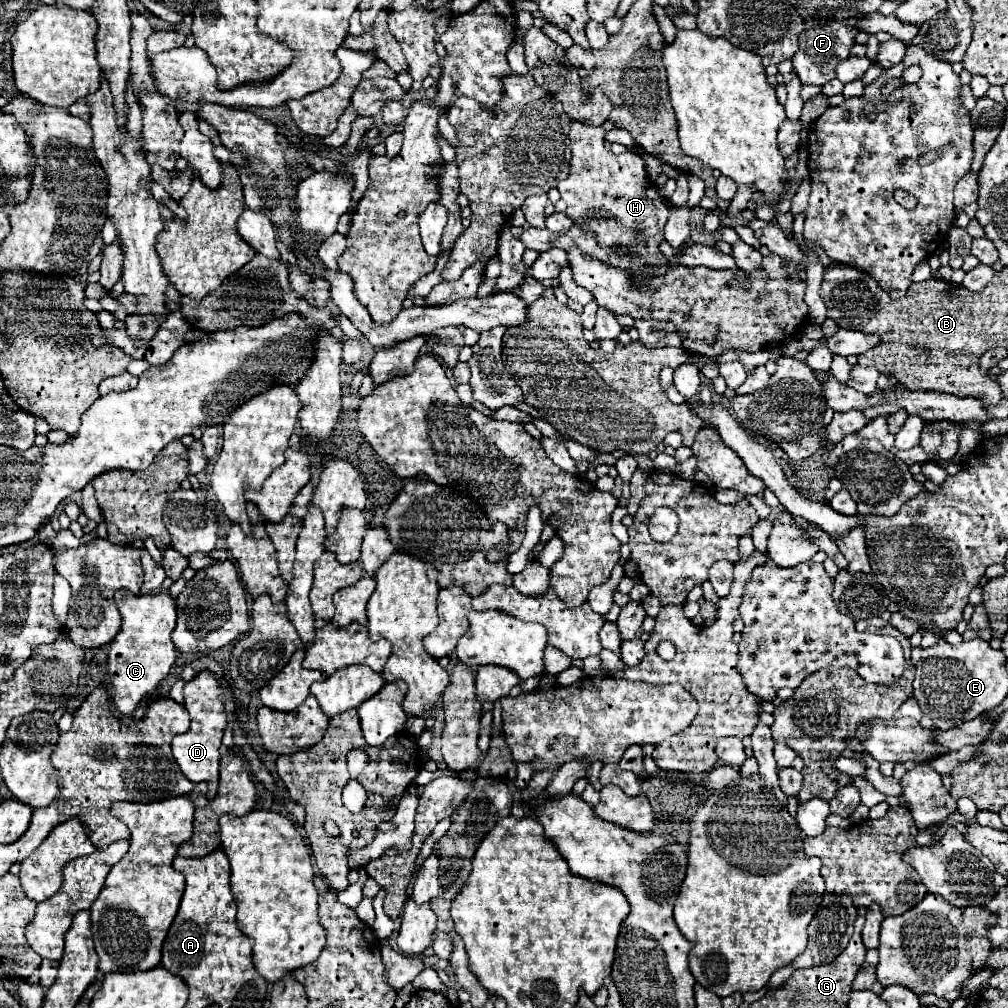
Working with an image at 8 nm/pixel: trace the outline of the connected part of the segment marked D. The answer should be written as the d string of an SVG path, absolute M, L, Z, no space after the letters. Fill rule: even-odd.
M200 671L192 681L184 687L184 707L190 713L190 729L182 735L176 735L172 739L172 753L176 763L180 765L182 773L192 781L200 783L206 781L208 787L208 799L216 797L218 789L218 765L220 765L220 745L222 735L226 731L226 713L224 705L218 695L218 681L212 671Z

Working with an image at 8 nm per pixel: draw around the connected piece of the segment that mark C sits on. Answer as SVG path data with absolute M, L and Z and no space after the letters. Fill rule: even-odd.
M116 591L114 601L122 615L122 627L114 641L108 645L108 673L112 681L112 703L122 715L132 715L142 703L144 695L160 685L168 675L176 647L170 639L176 627L176 603L170 595L126 595Z

